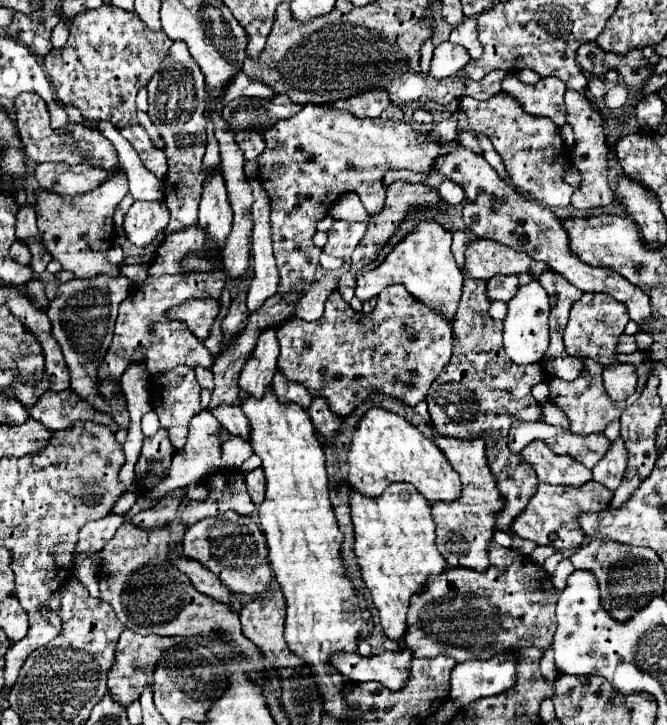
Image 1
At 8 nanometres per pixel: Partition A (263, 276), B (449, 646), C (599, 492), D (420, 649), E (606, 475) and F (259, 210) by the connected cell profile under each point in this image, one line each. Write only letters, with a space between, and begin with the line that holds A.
A F
B D
C
E

